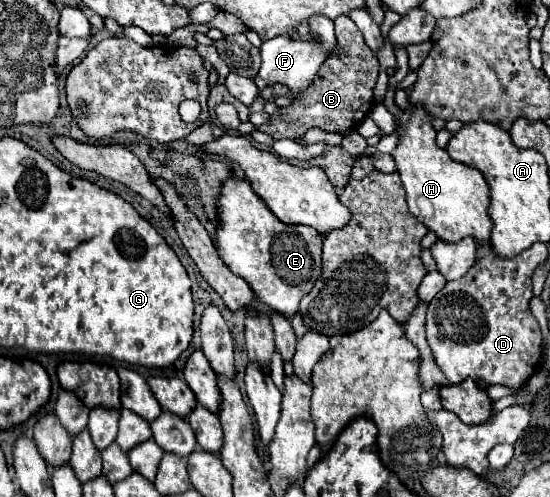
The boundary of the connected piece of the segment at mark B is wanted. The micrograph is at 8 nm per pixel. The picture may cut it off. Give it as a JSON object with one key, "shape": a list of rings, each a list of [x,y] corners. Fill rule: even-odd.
{"shape":[[[339,16],[335,20],[335,34],[337,34],[337,44],[345,48],[345,56],[341,58],[329,56],[319,68],[313,84],[309,86],[309,92],[297,96],[297,100],[291,106],[281,108],[279,116],[271,116],[271,124],[259,128],[261,132],[273,136],[273,140],[281,140],[281,138],[295,140],[313,126],[323,128],[327,132],[343,134],[345,130],[359,126],[369,116],[373,108],[373,86],[379,74],[379,60],[365,46],[359,28],[353,24],[349,16]]]}

